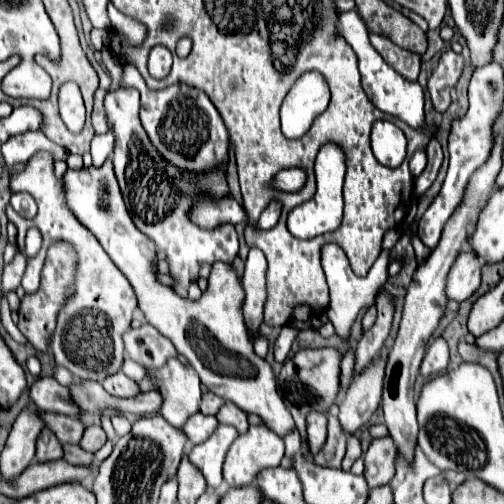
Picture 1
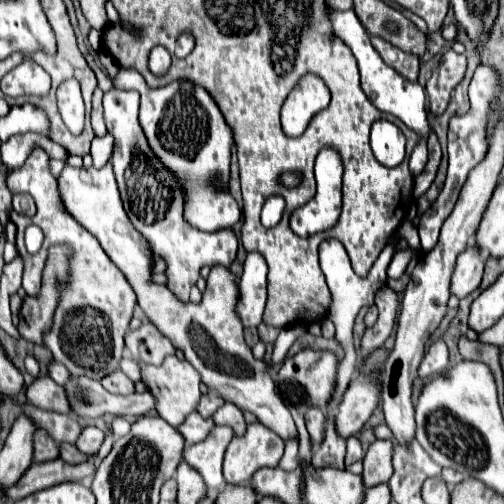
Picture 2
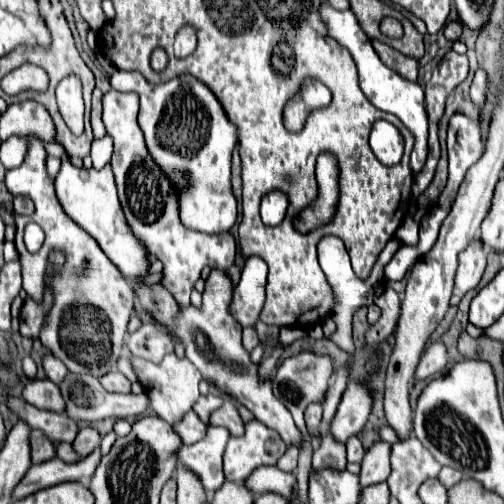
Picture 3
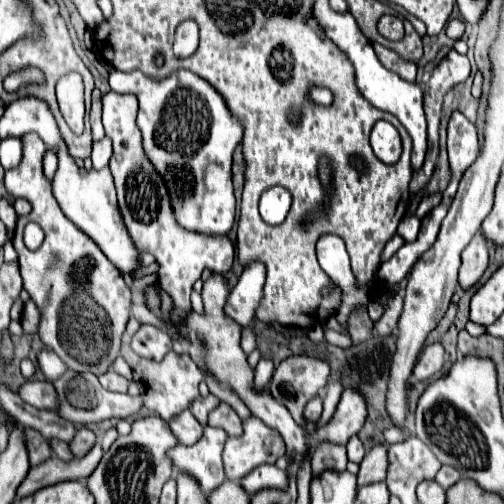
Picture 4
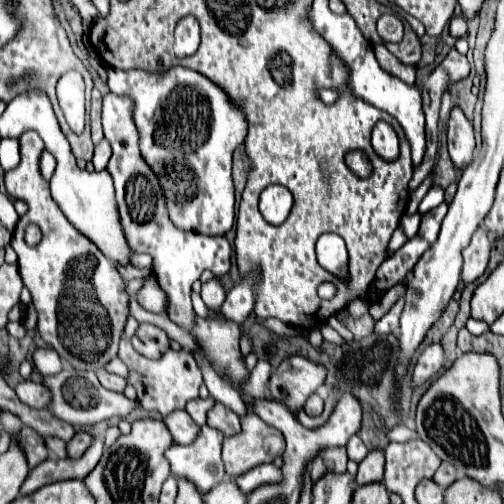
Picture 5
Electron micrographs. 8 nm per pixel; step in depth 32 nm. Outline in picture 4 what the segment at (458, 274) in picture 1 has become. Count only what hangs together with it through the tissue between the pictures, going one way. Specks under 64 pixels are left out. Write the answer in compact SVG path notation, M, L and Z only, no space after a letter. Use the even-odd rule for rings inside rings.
M478 232L462 252L462 266L458 276L460 290L474 286L484 274L486 266L488 266L488 240L484 240L484 234Z

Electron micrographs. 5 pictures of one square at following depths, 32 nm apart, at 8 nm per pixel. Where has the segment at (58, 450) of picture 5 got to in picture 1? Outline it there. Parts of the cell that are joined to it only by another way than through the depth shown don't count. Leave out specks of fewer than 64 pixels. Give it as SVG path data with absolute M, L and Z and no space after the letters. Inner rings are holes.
M62 444L64 448L64 460L70 464L90 464L94 460L94 456L90 452L84 452L80 446L70 446L70 444Z

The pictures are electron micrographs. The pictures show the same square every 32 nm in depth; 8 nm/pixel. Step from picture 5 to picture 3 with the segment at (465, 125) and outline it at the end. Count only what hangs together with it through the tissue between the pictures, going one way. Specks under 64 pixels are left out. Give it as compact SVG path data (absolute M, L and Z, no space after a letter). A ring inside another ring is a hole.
M456 114L448 124L447 154L450 156L450 176L444 198L456 198L458 186L464 174L482 156L484 144L480 136L480 124L464 114ZM458 120L458 122L456 122Z

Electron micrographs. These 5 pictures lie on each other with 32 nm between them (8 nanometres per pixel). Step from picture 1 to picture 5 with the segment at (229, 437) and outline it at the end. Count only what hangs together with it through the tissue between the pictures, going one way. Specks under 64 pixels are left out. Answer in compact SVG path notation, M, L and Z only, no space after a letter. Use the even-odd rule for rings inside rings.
M202 426L196 440L186 446L170 446L164 458L176 478L190 480L202 494L212 490L226 478L220 458L224 434L216 428Z

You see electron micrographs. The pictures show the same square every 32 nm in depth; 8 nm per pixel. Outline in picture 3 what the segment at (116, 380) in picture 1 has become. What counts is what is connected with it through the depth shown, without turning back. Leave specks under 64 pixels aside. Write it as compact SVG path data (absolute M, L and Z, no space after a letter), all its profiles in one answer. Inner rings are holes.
M116 370L104 374L104 376L100 378L100 384L102 384L108 392L122 392L122 394L128 394L128 392L130 392L130 382L128 382L128 378L126 378L124 374L116 372Z

